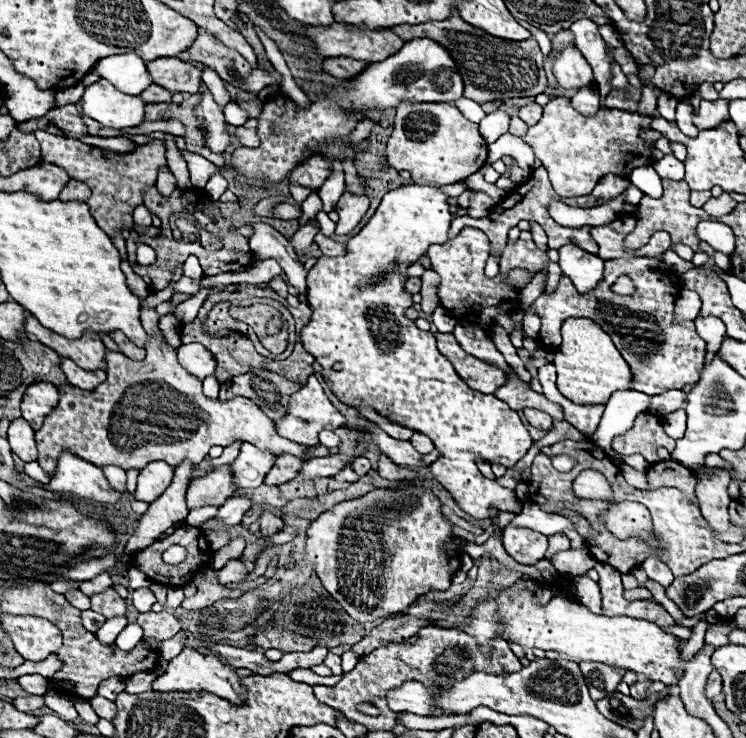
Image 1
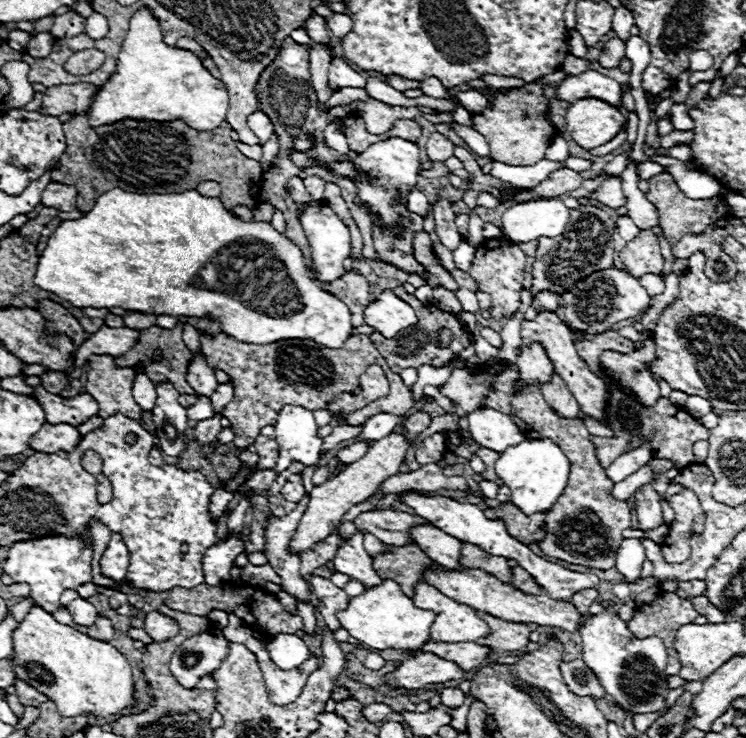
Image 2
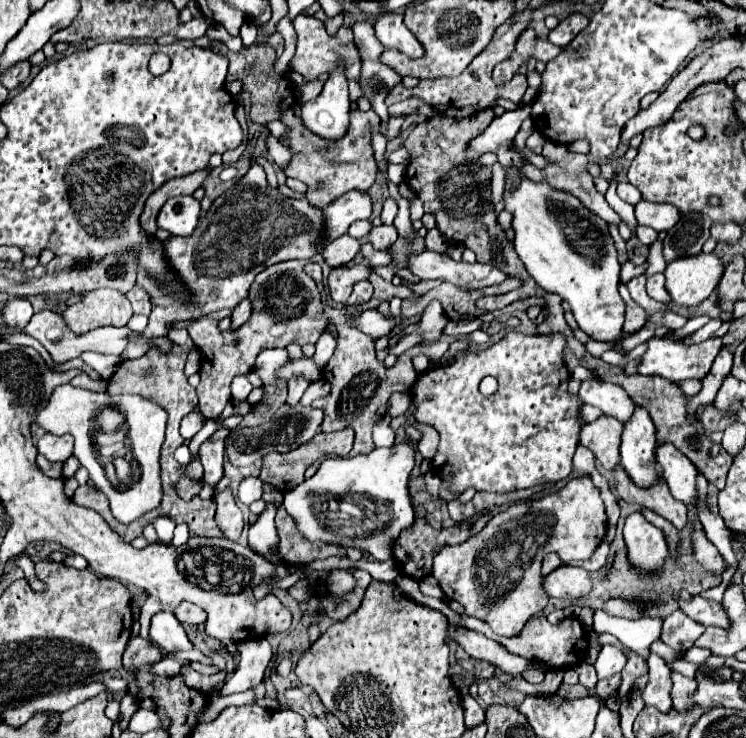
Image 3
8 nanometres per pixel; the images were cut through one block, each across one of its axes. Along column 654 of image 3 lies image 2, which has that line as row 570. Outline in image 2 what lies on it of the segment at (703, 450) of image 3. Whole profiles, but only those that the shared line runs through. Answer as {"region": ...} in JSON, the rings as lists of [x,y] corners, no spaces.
{"region":[[[390,546],[388,552],[378,554],[374,558],[376,572],[382,580],[394,580],[402,586],[404,594],[414,596],[414,584],[422,582],[424,570],[432,564],[432,560],[416,546]]]}

